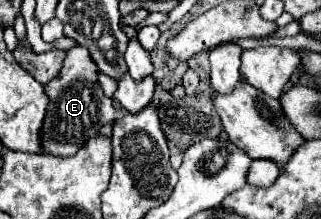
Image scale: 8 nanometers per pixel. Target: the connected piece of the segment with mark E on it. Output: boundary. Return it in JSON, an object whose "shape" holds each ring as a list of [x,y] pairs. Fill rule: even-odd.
{"shape":[[[74,46],[66,50],[64,66],[54,80],[46,84],[46,96],[50,98],[46,120],[42,126],[42,146],[46,154],[54,156],[72,156],[82,144],[96,136],[98,130],[116,118],[112,100],[104,96],[98,84],[98,68],[84,46]]]}

